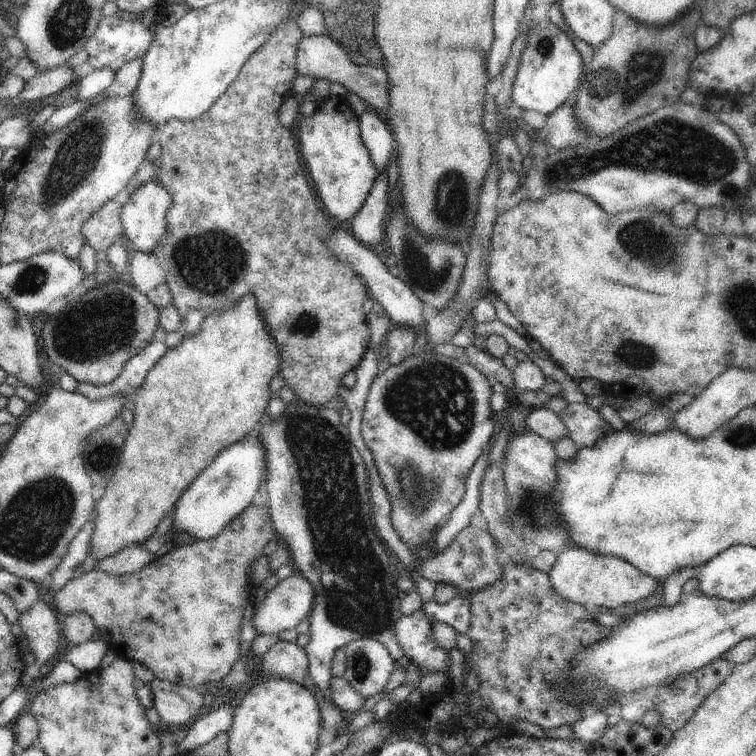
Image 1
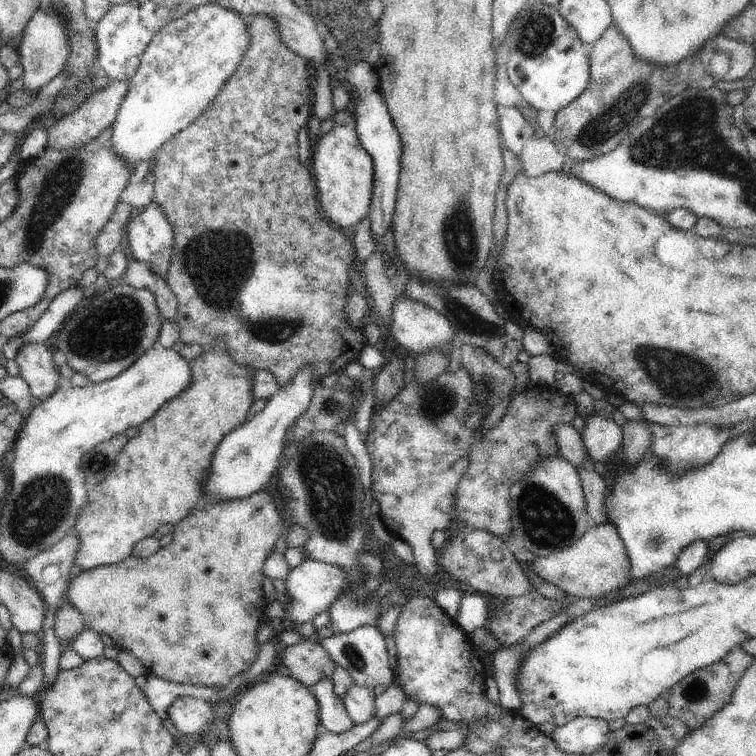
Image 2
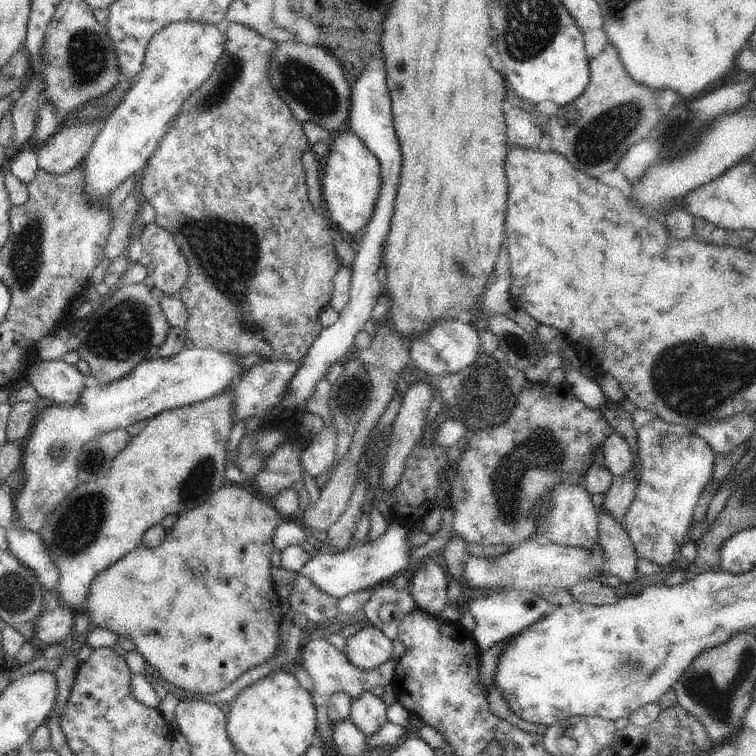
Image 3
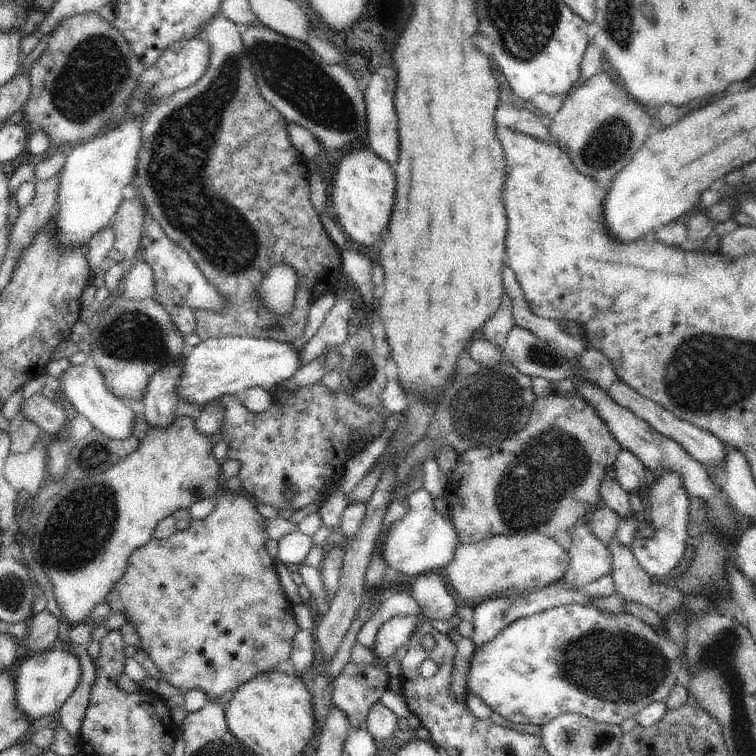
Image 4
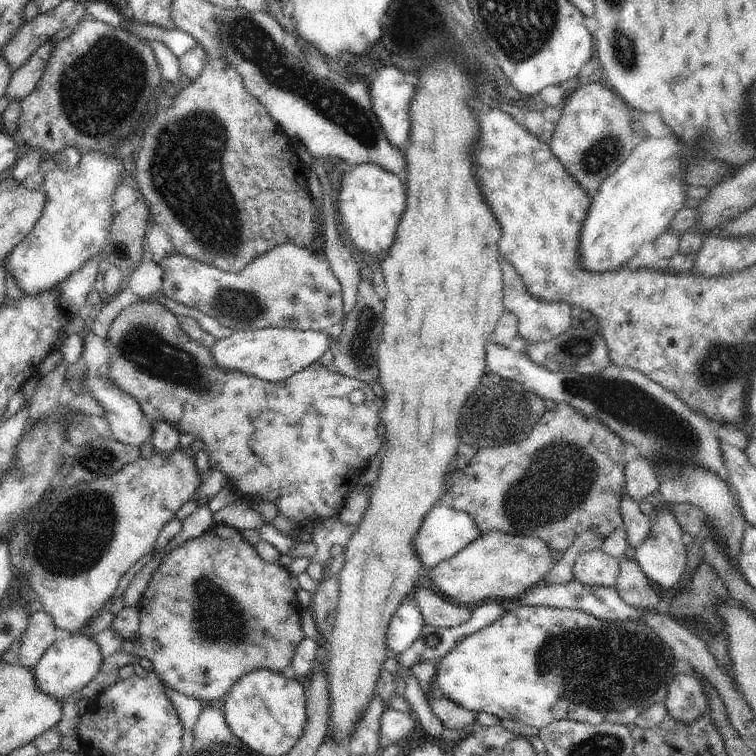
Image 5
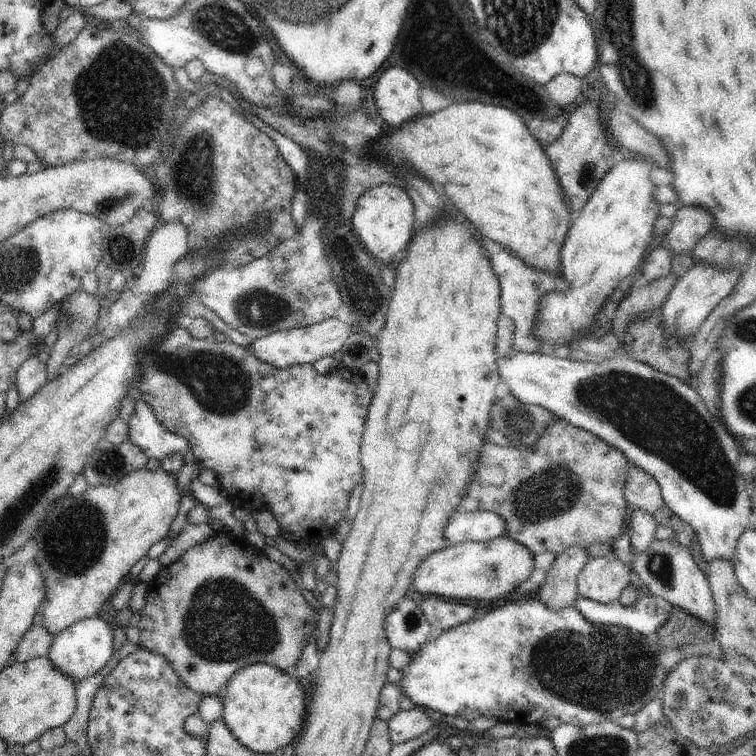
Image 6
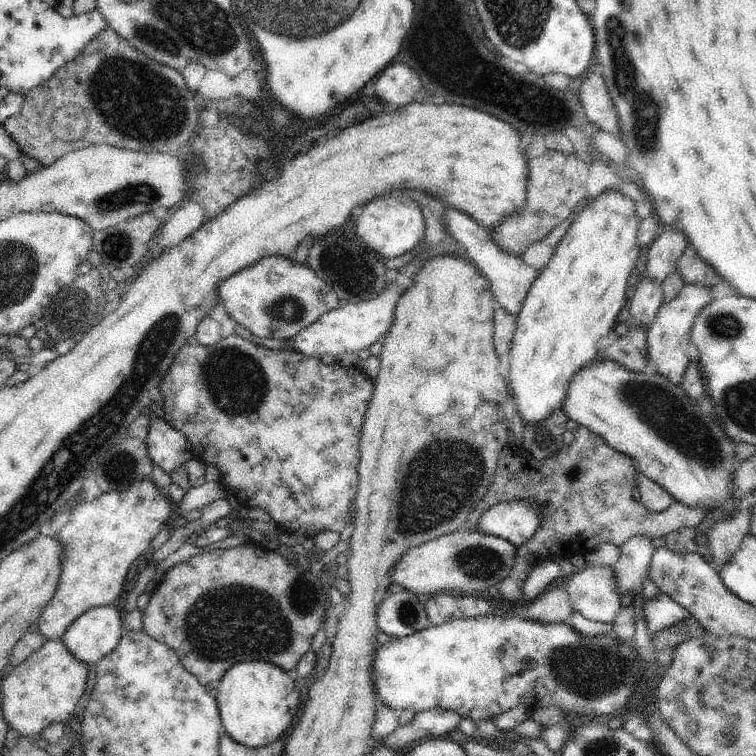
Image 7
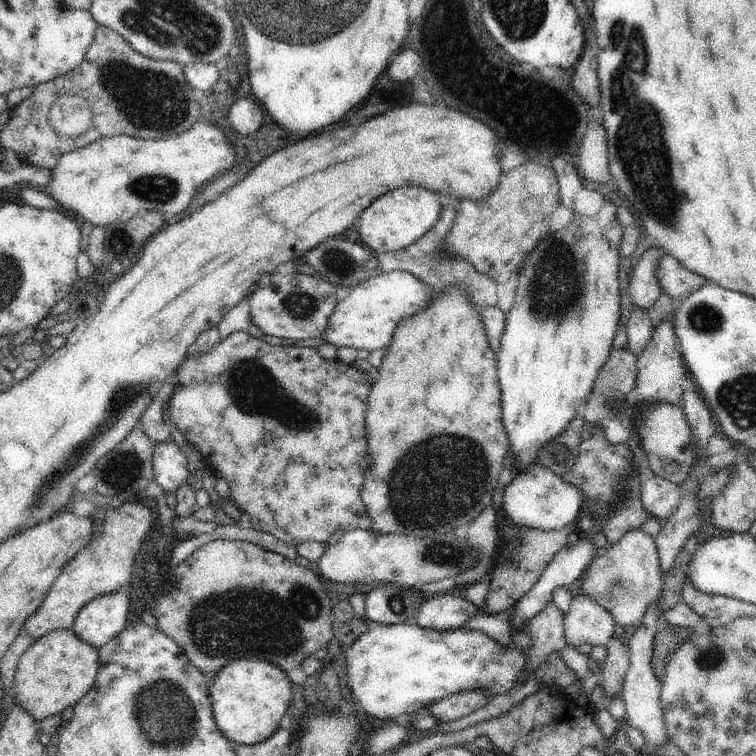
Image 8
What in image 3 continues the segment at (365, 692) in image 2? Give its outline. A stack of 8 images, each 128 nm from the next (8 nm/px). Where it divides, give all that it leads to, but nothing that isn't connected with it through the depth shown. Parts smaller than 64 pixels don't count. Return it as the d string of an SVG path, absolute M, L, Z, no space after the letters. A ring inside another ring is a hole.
M366 692L353 699L350 718L364 734L372 736L388 722L388 707L380 697Z

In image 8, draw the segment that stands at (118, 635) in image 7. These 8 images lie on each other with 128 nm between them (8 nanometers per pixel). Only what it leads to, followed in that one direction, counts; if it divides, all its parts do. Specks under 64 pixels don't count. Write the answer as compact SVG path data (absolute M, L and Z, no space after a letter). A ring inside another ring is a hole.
M124 591L94 598L82 607L71 629L76 638L94 648L102 648L124 630L130 612L129 604L130 600Z

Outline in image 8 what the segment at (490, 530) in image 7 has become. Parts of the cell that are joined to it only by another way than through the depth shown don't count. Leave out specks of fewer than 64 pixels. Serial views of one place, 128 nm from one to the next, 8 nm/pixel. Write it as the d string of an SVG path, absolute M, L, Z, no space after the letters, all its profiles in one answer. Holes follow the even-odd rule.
M539 462L529 468L528 472L518 473L513 481L507 484L502 498L502 506L497 511L499 518L508 518L514 526L526 530L558 531L568 524L576 524L584 508L586 496L580 488L564 482L551 470Z

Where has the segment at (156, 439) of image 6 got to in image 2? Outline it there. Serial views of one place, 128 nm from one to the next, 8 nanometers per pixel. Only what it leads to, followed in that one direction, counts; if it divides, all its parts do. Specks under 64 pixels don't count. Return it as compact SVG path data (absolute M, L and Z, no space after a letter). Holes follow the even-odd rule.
M34 342L22 346L14 354L14 360L19 367L19 376L30 389L30 395L40 398L50 396L62 382L61 369L52 362L52 350L44 343Z

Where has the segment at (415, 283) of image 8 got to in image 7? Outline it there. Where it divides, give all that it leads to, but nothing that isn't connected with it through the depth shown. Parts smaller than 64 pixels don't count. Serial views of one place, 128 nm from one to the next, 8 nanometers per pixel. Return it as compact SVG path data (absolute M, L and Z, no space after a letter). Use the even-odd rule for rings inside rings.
M388 283L382 292L378 292L376 298L366 299L364 302L343 303L286 341L292 346L293 351L319 359L324 354L336 357L342 352L358 353L364 348L370 348L377 340L383 340L388 334L394 322L394 306L402 294L404 294L402 286Z

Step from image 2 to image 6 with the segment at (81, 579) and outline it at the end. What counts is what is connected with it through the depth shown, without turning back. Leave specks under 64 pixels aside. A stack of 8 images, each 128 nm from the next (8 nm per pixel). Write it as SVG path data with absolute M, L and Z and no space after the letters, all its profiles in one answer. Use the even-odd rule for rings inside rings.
M218 531L210 540L193 546L167 567L161 568L147 584L145 607L138 624L140 646L168 660L178 678L196 694L220 695L240 668L269 664L286 672L296 666L305 646L315 635L317 609L310 608L290 572L270 560L246 538Z

